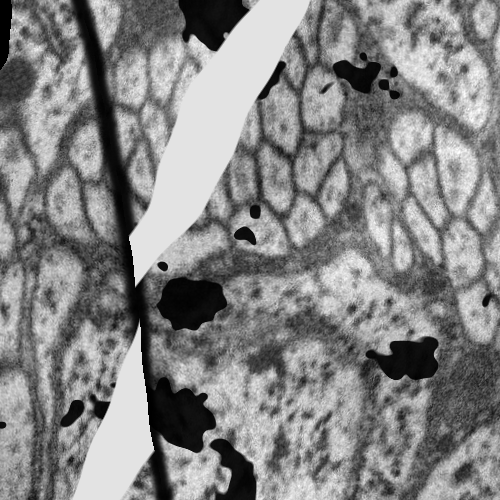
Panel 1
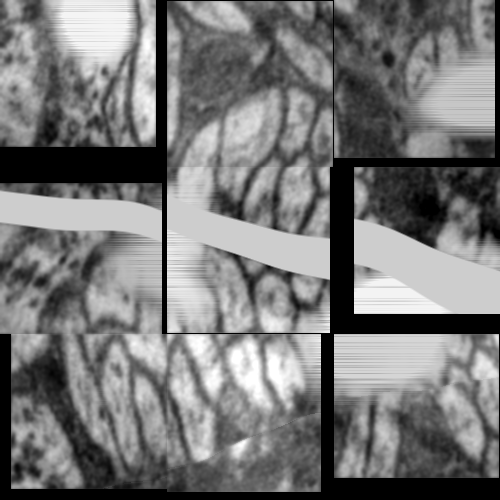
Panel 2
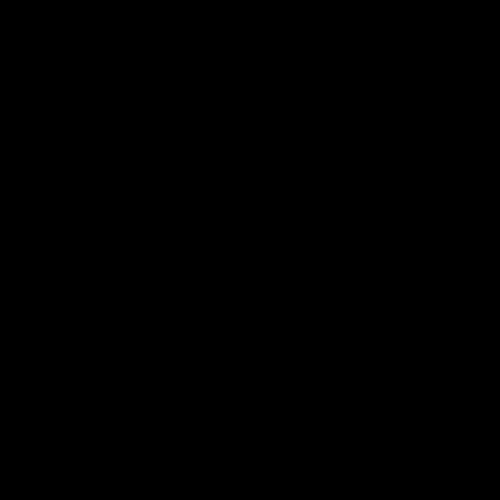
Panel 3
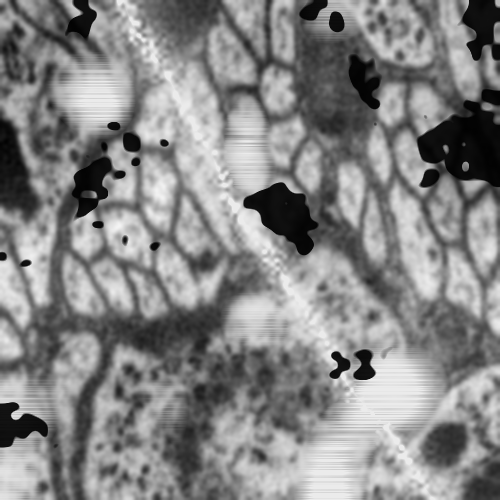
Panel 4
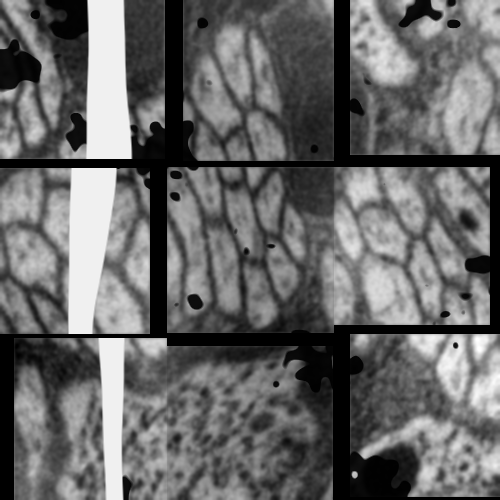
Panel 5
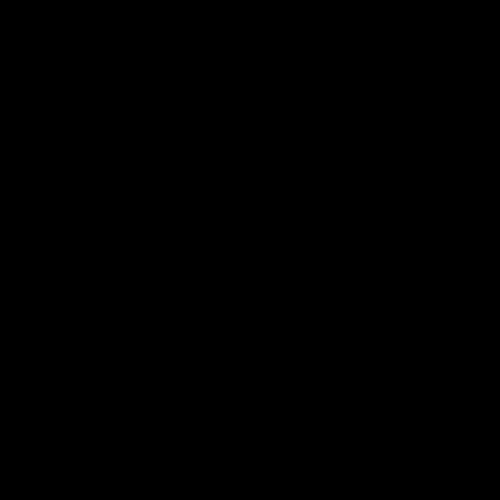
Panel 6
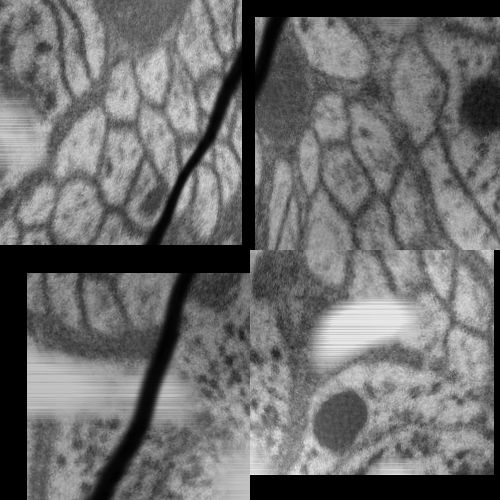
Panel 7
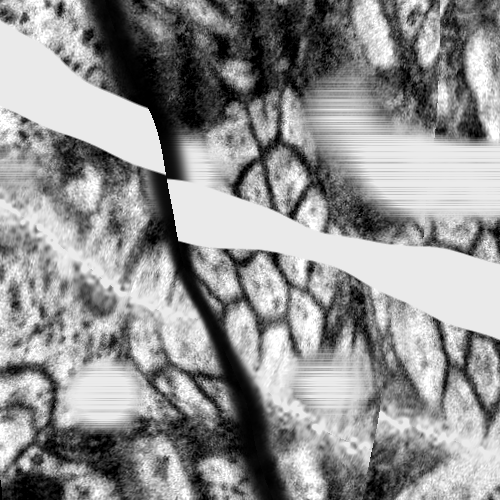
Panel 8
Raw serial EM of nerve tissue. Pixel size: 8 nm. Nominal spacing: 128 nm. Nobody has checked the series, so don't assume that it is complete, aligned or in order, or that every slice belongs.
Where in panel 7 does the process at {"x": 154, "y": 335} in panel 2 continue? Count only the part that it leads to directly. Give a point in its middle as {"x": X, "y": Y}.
{"x": 78, "y": 222}

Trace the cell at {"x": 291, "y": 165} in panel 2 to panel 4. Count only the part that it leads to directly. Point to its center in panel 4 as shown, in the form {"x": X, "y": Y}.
{"x": 278, "y": 87}

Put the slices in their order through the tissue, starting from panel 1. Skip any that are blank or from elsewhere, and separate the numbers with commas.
1, 4, 7, 5, 8, 2

